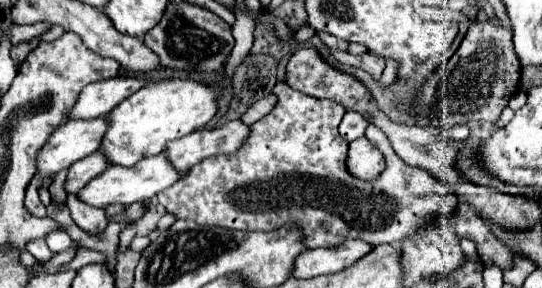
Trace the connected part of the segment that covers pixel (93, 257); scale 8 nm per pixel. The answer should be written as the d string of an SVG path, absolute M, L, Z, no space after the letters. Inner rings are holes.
M79 248L77 250L76 259L59 267L58 272L66 271L69 269L78 271L80 268L90 263L104 264L106 263L106 258L103 256L103 254L101 254L101 252Z

